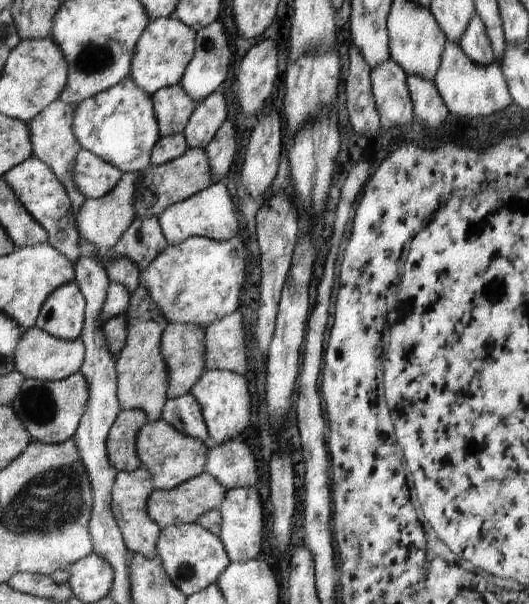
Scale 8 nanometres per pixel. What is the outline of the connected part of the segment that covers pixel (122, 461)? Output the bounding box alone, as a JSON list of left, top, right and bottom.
[107,410,148,472]

